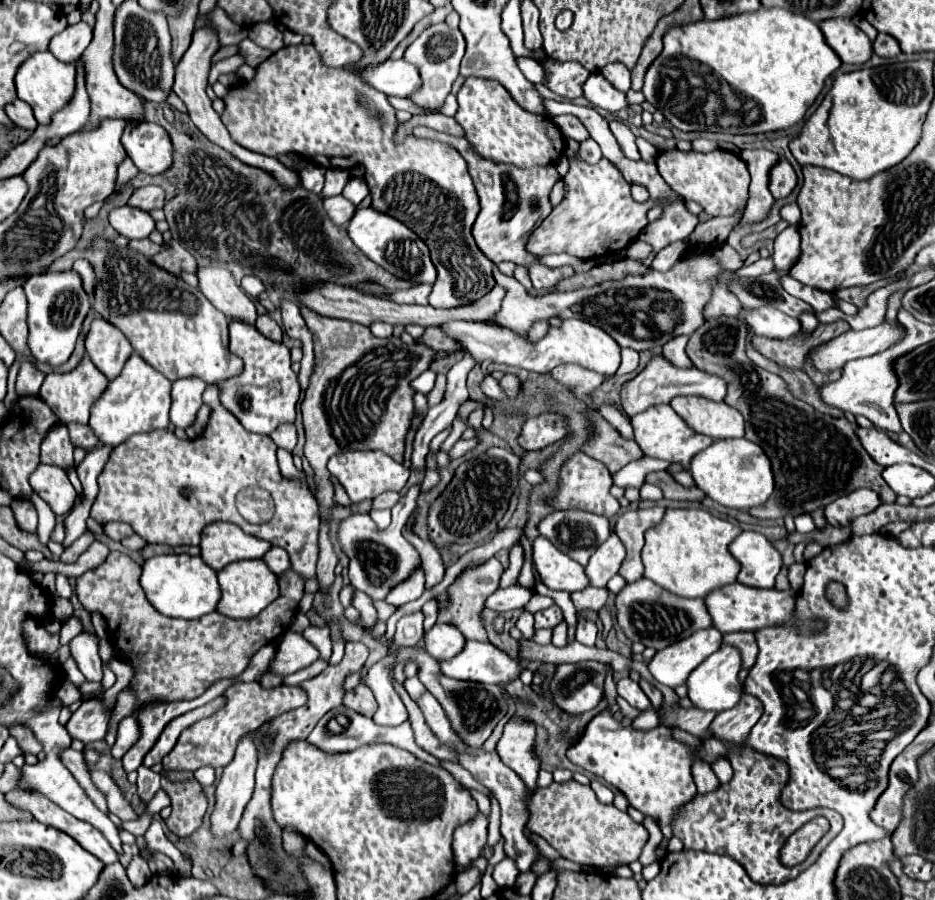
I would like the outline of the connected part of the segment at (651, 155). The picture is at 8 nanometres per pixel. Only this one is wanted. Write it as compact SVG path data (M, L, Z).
M638 136L636 140L638 140L636 144L638 144L638 152L640 152L642 160L644 160L644 162L654 162L654 160L656 160L658 150L656 150L648 140L644 140L644 138L640 138L640 136Z

